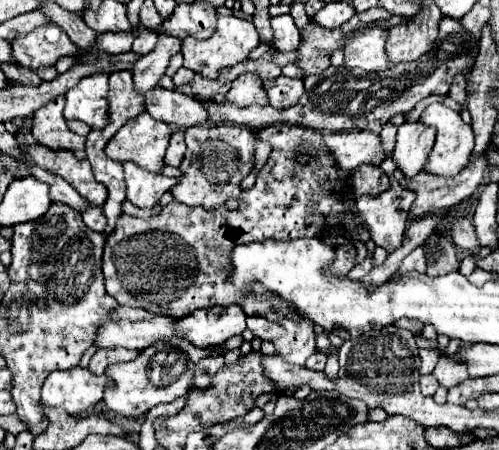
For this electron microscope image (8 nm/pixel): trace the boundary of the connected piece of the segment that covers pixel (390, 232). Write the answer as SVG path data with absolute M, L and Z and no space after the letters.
M389 157L381 165L381 169L389 176L390 191L384 191L380 195L360 195L360 197L356 197L356 211L358 211L358 217L362 219L364 229L370 233L370 239L378 247L384 247L388 251L394 251L396 247L400 247L400 243L404 239L406 225L408 225L408 211L410 211L410 207L412 207L412 203L416 199L414 191L402 189L398 185L398 181L393 175L396 168L396 164Z

